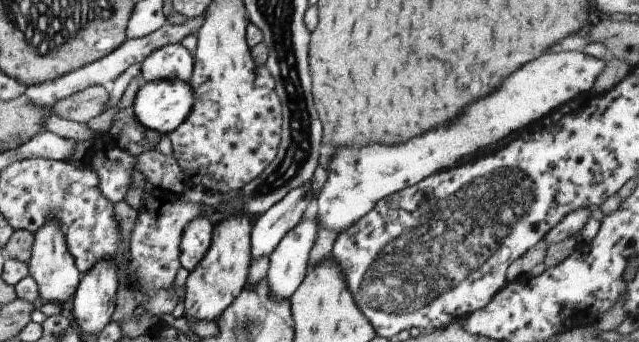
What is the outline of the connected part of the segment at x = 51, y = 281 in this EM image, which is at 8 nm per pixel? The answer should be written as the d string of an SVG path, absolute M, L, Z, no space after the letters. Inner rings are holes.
M47 221L34 234L34 237L31 257L26 263L28 273L37 281L41 298L47 299L47 302L64 305L71 295L75 295L83 274L77 269L75 261L67 249L63 231L59 229L57 221Z

